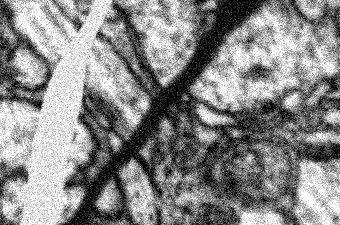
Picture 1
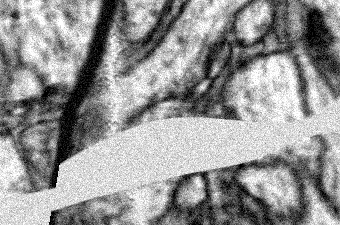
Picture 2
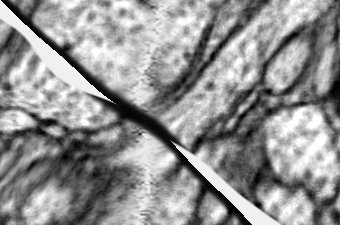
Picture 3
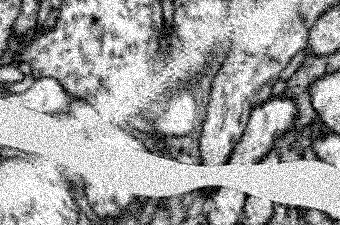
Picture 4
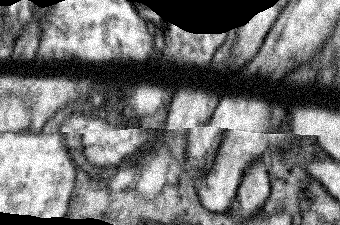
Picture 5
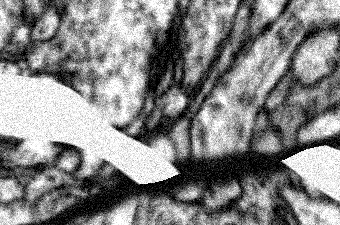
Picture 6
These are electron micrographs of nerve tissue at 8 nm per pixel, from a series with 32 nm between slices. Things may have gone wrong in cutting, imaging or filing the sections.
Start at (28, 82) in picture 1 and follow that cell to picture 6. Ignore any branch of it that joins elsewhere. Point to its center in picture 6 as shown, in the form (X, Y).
(320, 53)

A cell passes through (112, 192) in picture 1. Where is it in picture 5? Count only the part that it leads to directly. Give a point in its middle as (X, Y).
(255, 190)

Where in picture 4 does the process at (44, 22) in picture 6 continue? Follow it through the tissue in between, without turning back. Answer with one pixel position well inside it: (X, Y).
(48, 13)

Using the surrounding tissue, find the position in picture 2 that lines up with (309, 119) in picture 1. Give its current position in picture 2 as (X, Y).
(1, 104)

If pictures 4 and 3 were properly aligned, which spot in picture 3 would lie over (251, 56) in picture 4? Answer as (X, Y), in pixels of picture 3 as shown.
(211, 90)

